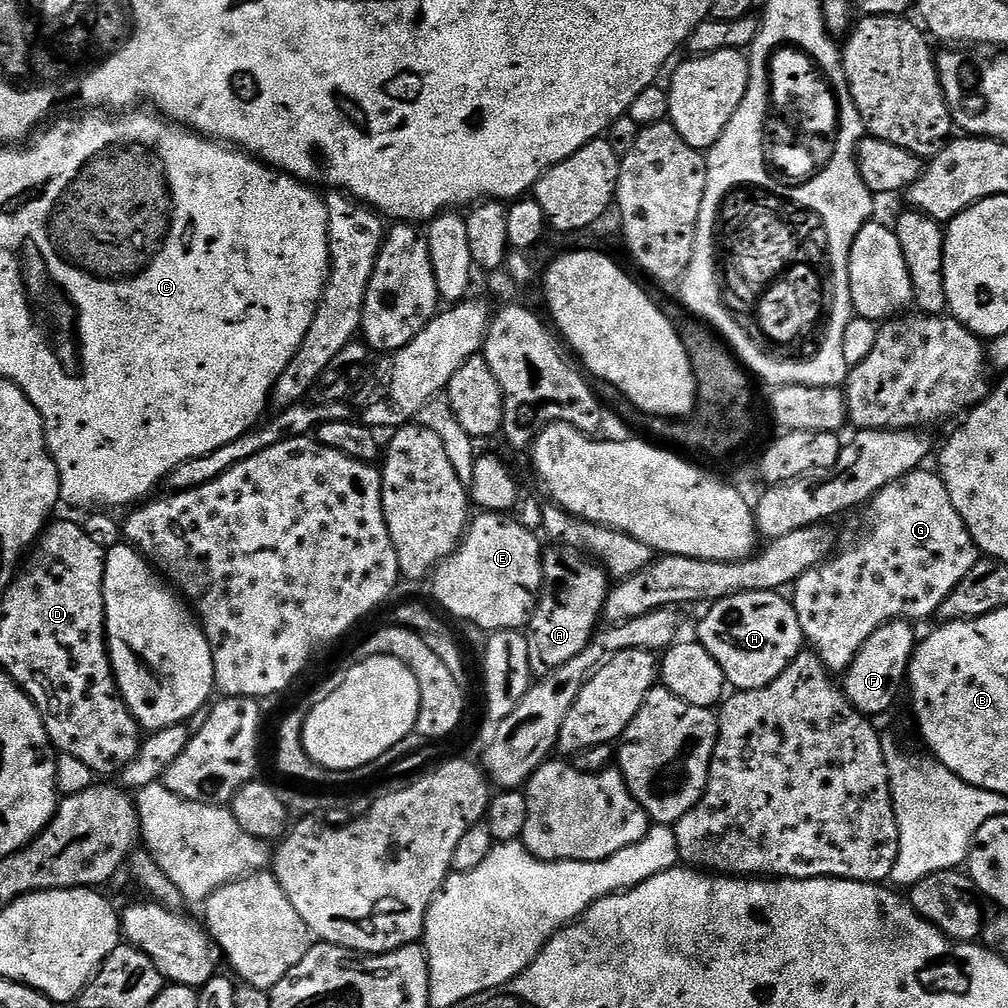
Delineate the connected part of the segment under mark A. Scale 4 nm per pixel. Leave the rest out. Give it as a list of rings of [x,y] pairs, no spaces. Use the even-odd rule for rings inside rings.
[[[552,546],[549,552],[547,549],[543,553],[541,564],[544,580],[540,583],[540,594],[526,625],[530,670],[536,678],[554,674],[554,670],[566,666],[570,658],[586,650],[598,631],[610,591],[608,573],[577,548]]]

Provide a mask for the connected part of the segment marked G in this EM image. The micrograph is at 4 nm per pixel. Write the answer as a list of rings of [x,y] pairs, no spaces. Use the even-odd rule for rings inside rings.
[[[917,470],[906,474],[902,478],[890,482],[890,486],[878,490],[878,494],[873,496],[863,509],[863,512],[865,511],[865,522],[872,525],[870,525],[845,552],[837,551],[835,554],[829,556],[827,560],[822,561],[818,566],[814,566],[810,570],[803,572],[800,577],[796,579],[795,585],[791,589],[790,599],[794,610],[798,614],[798,622],[802,626],[802,634],[804,635],[807,647],[816,653],[816,656],[828,667],[829,672],[833,674],[843,674],[847,672],[848,667],[854,662],[858,650],[866,642],[866,638],[870,638],[870,634],[874,634],[874,630],[878,630],[882,627],[887,620],[917,622],[916,620],[924,620],[927,616],[930,616],[930,618],[935,617],[938,606],[942,606],[946,594],[950,594],[950,590],[954,590],[954,586],[958,586],[958,582],[962,582],[962,578],[966,578],[966,574],[970,574],[970,570],[976,564],[978,559],[976,543],[970,534],[970,530],[966,530],[966,522],[962,522],[958,510],[954,510],[954,502],[950,502],[950,494],[946,490],[944,479],[935,471],[924,471],[925,470]]]

